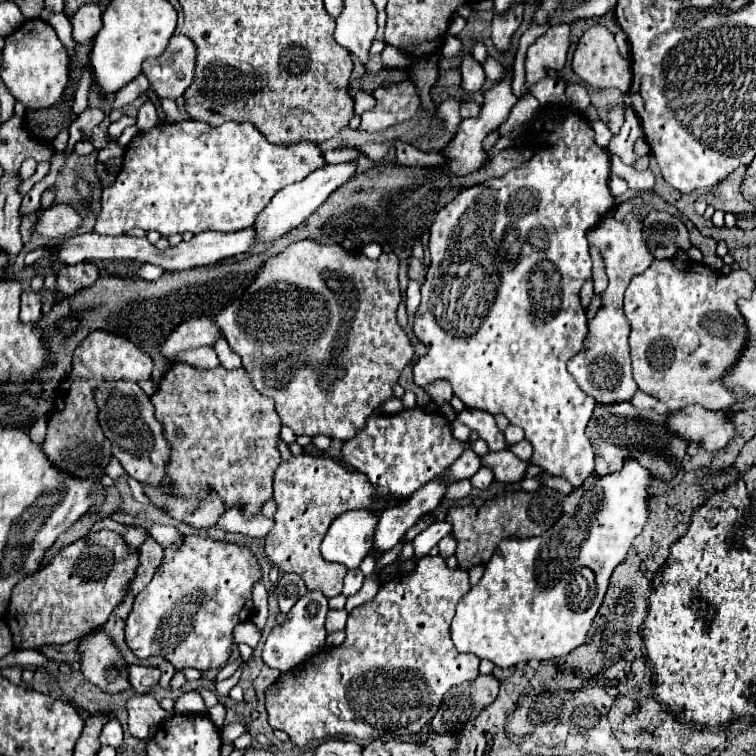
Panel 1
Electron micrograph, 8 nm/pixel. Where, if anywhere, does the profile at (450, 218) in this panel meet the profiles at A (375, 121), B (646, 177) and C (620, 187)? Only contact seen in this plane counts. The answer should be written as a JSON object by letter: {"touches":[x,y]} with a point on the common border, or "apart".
{"A":"apart","B":{"touches":[610,162]},"C":{"touches":[609,187]}}

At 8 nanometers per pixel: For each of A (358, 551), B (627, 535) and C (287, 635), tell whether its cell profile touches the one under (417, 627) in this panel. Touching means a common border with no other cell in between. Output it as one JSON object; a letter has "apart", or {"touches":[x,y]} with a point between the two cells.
{"A":"apart","B":{"touches":[450,631]},"C":{"touches":[304,660]}}

